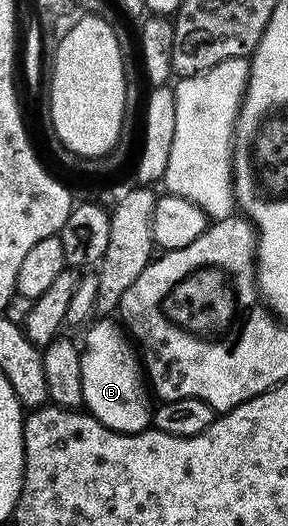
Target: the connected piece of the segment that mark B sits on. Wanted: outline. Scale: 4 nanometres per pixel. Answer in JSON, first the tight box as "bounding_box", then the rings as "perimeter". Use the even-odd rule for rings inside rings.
{"bounding_box":[81,319,152,432],"perimeter":[[[98,319],[85,329],[86,348],[81,349],[85,411],[117,432],[145,432],[152,424],[152,396],[140,353],[117,319]]]}

